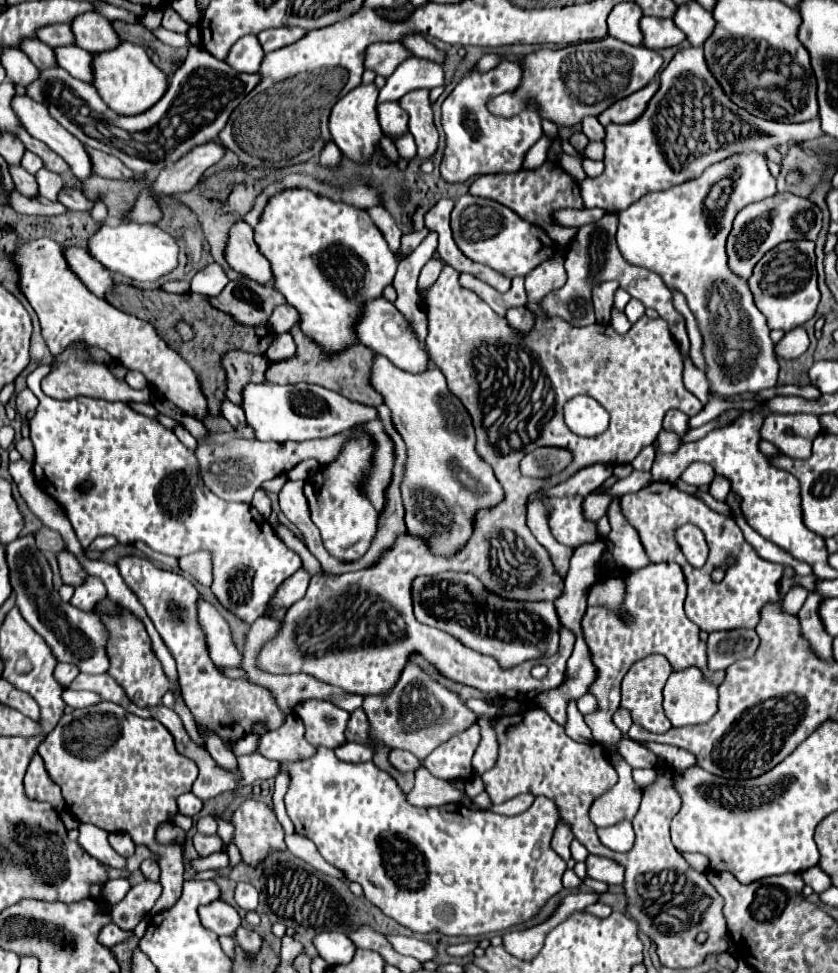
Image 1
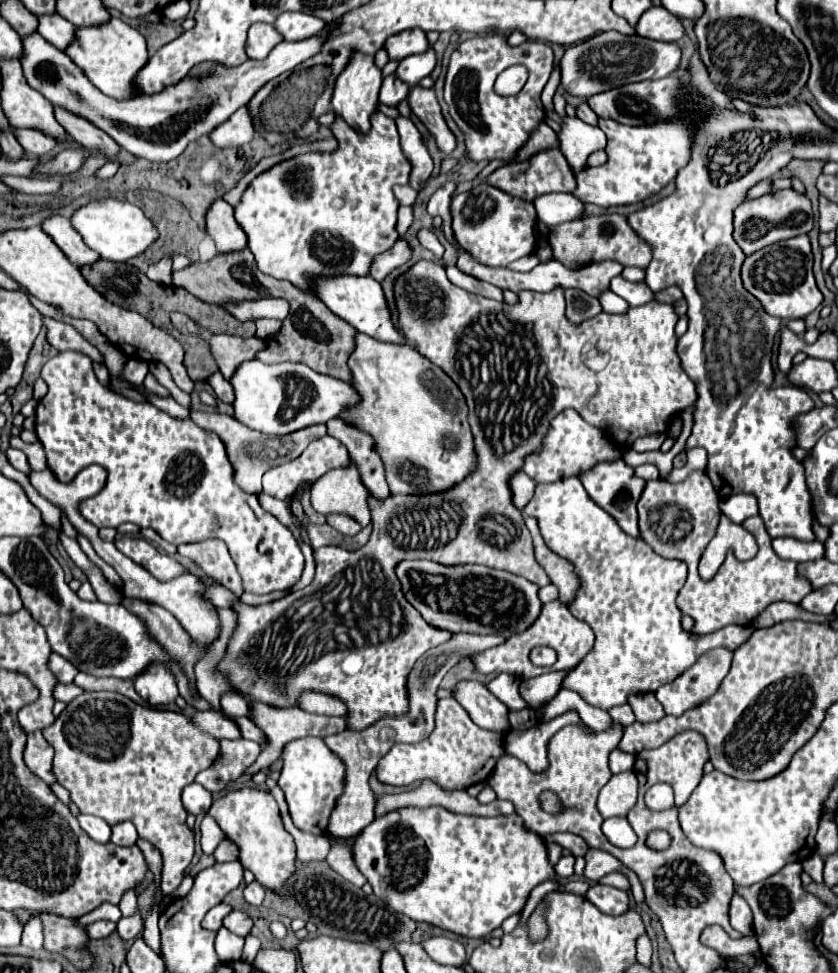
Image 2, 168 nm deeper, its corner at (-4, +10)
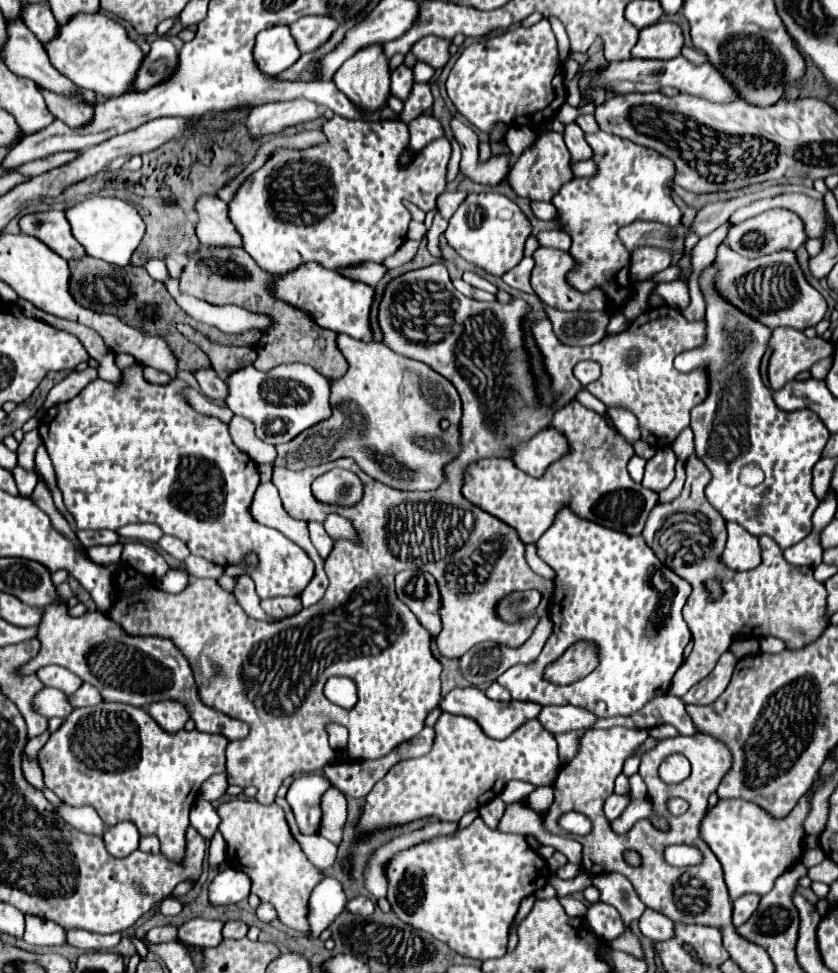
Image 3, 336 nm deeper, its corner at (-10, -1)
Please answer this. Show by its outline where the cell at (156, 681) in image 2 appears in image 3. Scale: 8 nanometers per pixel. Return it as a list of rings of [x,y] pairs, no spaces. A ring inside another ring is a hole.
[[[161,700],[161,702],[153,702],[149,704],[147,712],[151,714],[151,718],[167,732],[177,732],[185,726],[185,722],[189,720],[187,710],[177,704],[175,700]]]

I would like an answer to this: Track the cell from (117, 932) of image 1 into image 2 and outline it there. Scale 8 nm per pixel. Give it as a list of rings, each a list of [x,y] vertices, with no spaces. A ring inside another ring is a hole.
[[[95,921],[95,923],[91,923],[91,925],[87,925],[87,935],[91,937],[91,939],[103,939],[103,937],[107,937],[107,935],[111,935],[113,931],[115,931],[115,923],[111,923],[111,921]]]

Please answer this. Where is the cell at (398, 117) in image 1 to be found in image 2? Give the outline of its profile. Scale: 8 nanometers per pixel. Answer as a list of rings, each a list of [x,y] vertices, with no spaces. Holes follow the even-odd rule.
[[[395,73],[383,77],[383,87],[381,87],[381,93],[379,93],[379,101],[385,103],[385,105],[399,105],[399,101],[403,101],[409,93],[409,85],[399,81],[399,77],[395,77]]]

